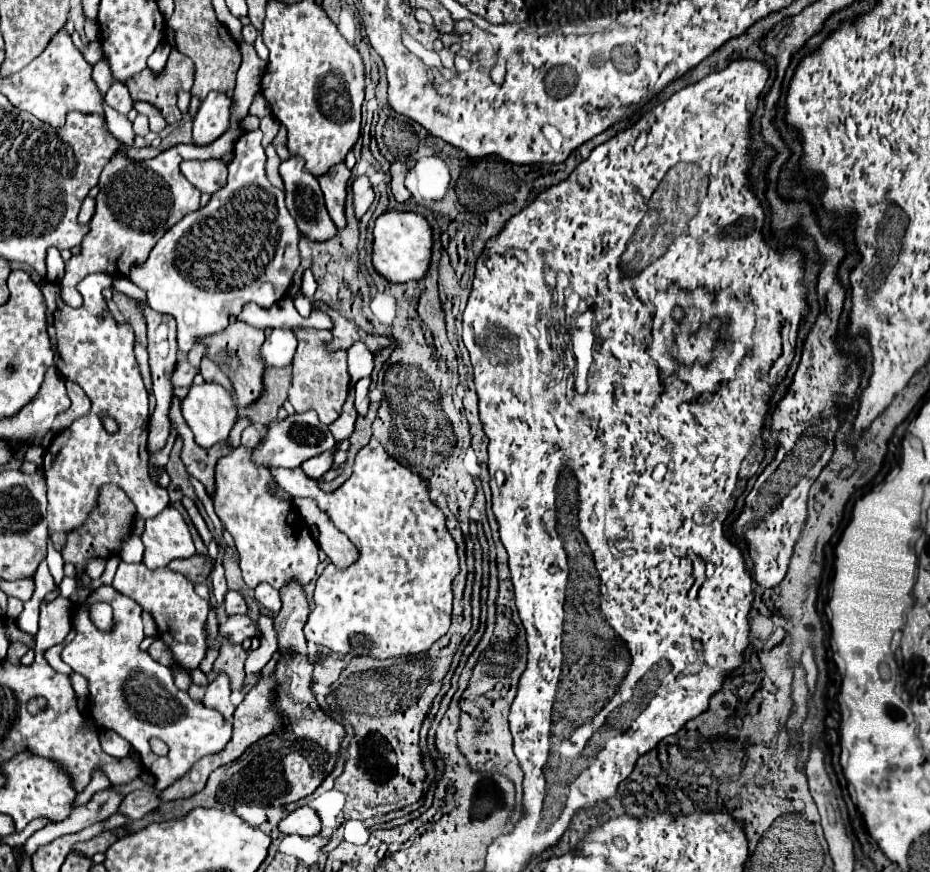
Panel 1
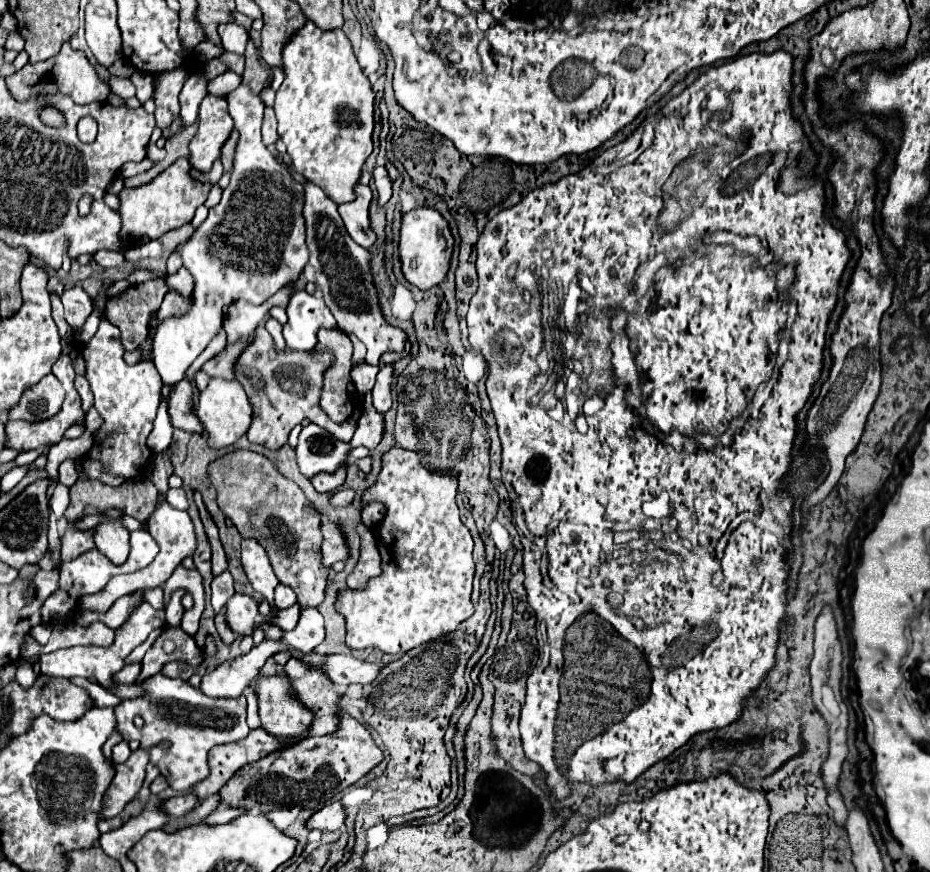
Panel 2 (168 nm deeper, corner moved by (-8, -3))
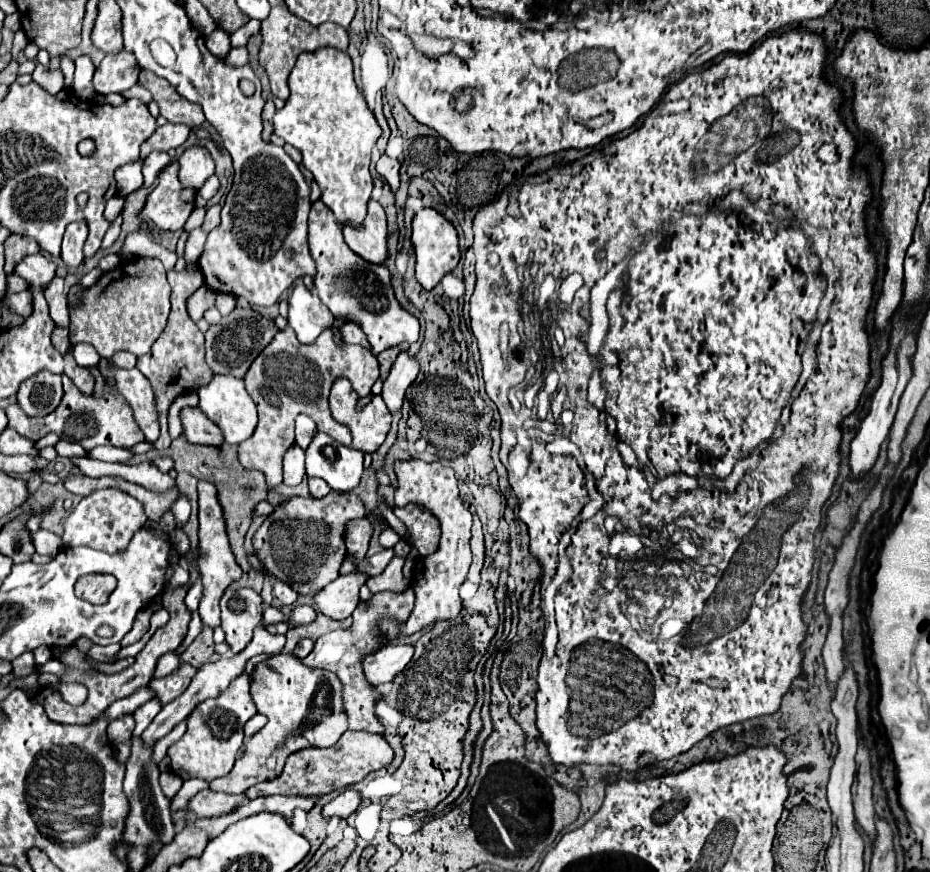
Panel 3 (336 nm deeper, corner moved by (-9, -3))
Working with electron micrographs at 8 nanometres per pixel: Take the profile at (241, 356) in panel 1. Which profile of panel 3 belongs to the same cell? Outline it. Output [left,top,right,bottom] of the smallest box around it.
[238,326,378,507]

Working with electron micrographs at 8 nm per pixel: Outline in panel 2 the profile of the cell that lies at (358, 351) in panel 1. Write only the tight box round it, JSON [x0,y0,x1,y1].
[303,182,405,364]

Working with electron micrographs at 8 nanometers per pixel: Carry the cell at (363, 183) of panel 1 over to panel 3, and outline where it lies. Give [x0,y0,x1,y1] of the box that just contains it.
[376,154,400,190]

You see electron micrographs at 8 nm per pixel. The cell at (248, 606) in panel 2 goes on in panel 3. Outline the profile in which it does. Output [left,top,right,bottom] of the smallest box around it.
[220,588,262,654]

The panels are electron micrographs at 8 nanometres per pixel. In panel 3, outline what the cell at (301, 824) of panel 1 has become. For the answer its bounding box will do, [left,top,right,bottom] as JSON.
[322,788,362,818]

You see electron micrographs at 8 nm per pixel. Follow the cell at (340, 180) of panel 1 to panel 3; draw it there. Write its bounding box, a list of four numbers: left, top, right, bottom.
[344,200,388,264]

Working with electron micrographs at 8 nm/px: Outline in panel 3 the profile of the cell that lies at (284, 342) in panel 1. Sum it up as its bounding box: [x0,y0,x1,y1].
[288,284,334,344]

